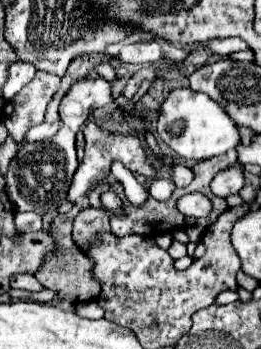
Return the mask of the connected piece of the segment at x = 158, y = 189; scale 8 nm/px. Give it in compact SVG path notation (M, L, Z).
M159 178L159 180L153 180L153 182L149 184L149 194L151 194L153 198L157 198L157 200L167 200L173 190L175 190L173 180Z

